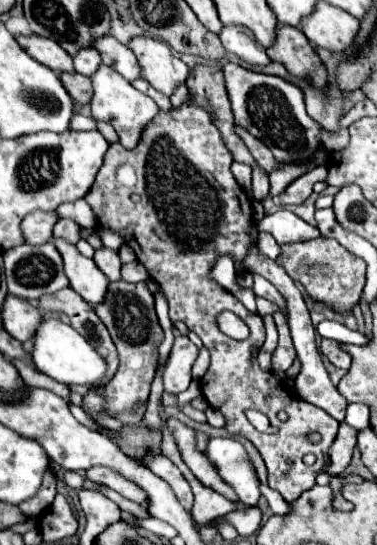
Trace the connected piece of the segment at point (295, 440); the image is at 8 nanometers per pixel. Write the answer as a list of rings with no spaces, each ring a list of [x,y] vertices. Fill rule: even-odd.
[[[188,95],[180,107],[158,111],[144,127],[134,151],[116,153],[116,145],[110,145],[96,183],[84,199],[94,209],[98,225],[118,231],[124,243],[134,249],[136,259],[146,267],[150,277],[156,279],[168,301],[170,319],[174,323],[186,323],[208,347],[212,361],[208,373],[202,377],[204,383],[200,383],[202,395],[212,409],[218,409],[226,417],[226,429],[230,433],[242,435],[254,443],[266,463],[270,489],[278,491],[290,503],[306,489],[312,489],[316,475],[326,469],[330,461],[328,447],[336,439],[340,423],[332,421],[324,409],[316,409],[288,393],[286,383],[276,379],[270,371],[264,373],[260,369],[256,353],[264,343],[262,317],[250,313],[236,297],[222,297],[226,291],[208,277],[216,257],[230,253],[236,269],[242,269],[242,257],[250,249],[248,231],[252,203],[246,191],[236,183],[230,171],[232,163],[232,153],[228,153],[208,111],[192,105],[192,97]],[[120,165],[132,166],[119,169]],[[222,311],[236,313],[248,325],[250,337],[234,341],[222,335],[216,325],[216,315]],[[246,409],[262,411],[280,431],[274,435],[256,431],[244,415]],[[312,431],[322,435],[318,443],[308,441],[308,433]],[[306,453],[316,455],[312,467],[302,463]],[[286,459],[294,459],[294,465],[288,465]]]

